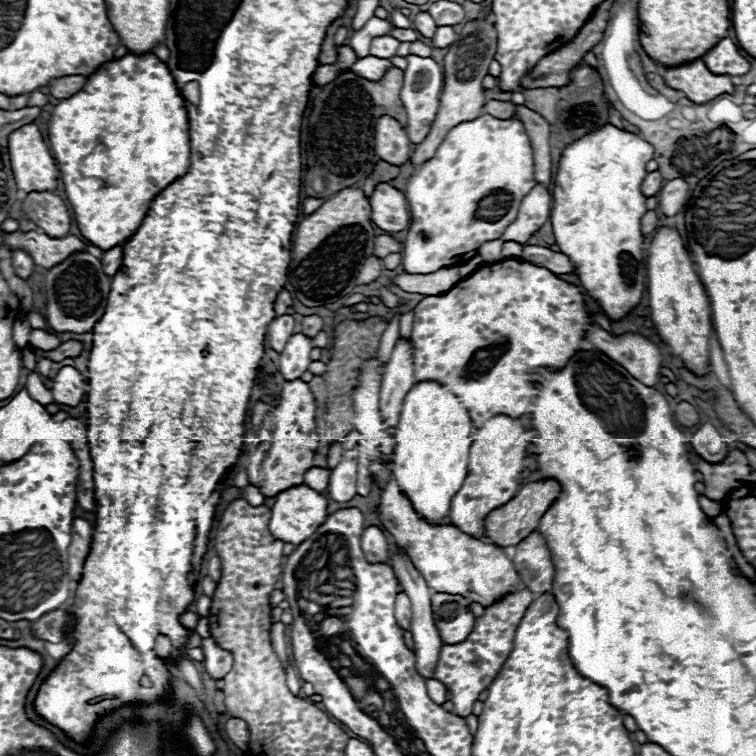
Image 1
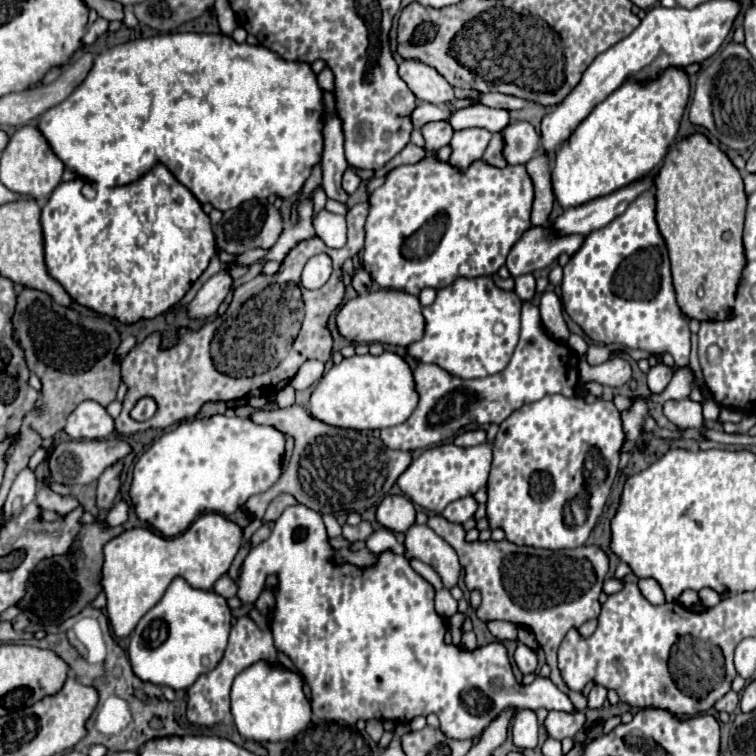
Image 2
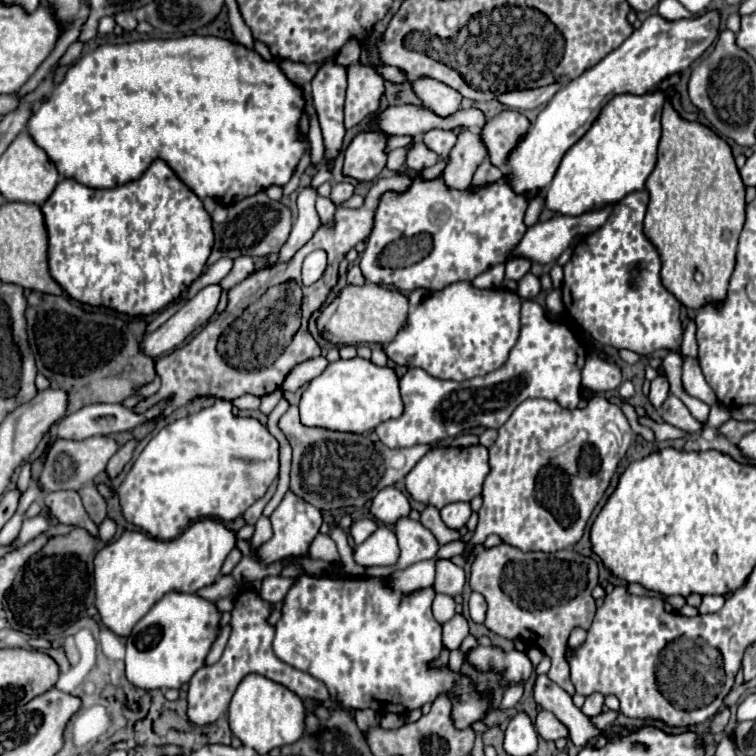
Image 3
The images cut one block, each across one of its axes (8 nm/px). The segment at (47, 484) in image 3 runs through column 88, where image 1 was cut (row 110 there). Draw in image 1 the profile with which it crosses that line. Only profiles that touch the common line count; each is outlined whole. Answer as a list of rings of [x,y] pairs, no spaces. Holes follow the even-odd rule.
[[[488,16],[476,18],[472,22],[466,22],[462,26],[460,32],[460,40],[456,40],[446,58],[444,58],[444,88],[440,94],[440,106],[438,106],[438,114],[432,122],[432,128],[428,132],[428,136],[418,144],[416,152],[412,154],[412,162],[414,166],[420,166],[420,162],[432,158],[432,154],[436,152],[436,148],[440,146],[440,142],[446,138],[448,130],[460,122],[478,118],[482,114],[484,108],[484,88],[482,88],[482,78],[488,74],[488,64],[494,60],[494,52],[496,52],[496,28],[494,24],[488,20]]]

